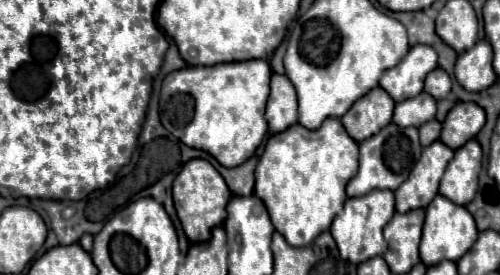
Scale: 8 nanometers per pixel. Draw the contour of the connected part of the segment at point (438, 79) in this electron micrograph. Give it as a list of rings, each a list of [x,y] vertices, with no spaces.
[[[436,67],[432,73],[428,73],[426,83],[424,83],[424,91],[430,93],[434,99],[442,99],[448,95],[450,91],[450,77],[444,69]]]

